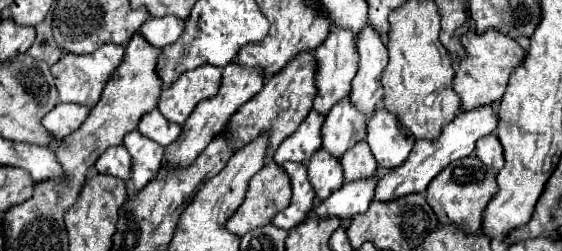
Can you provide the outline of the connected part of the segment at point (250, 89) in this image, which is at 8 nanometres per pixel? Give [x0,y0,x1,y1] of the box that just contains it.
[162,62,264,166]

